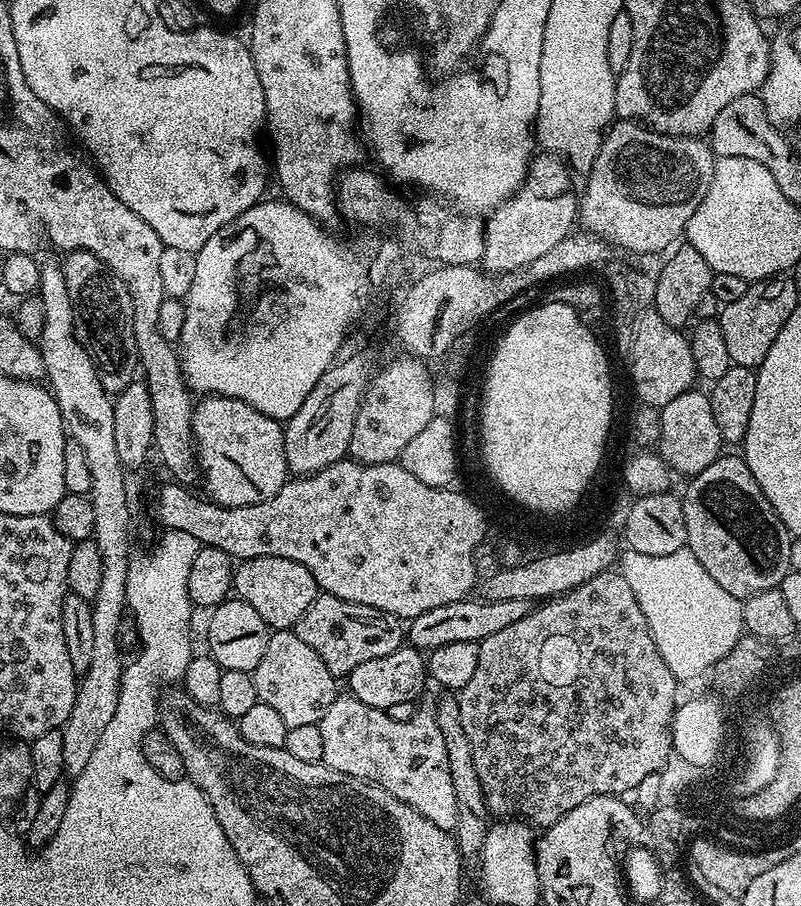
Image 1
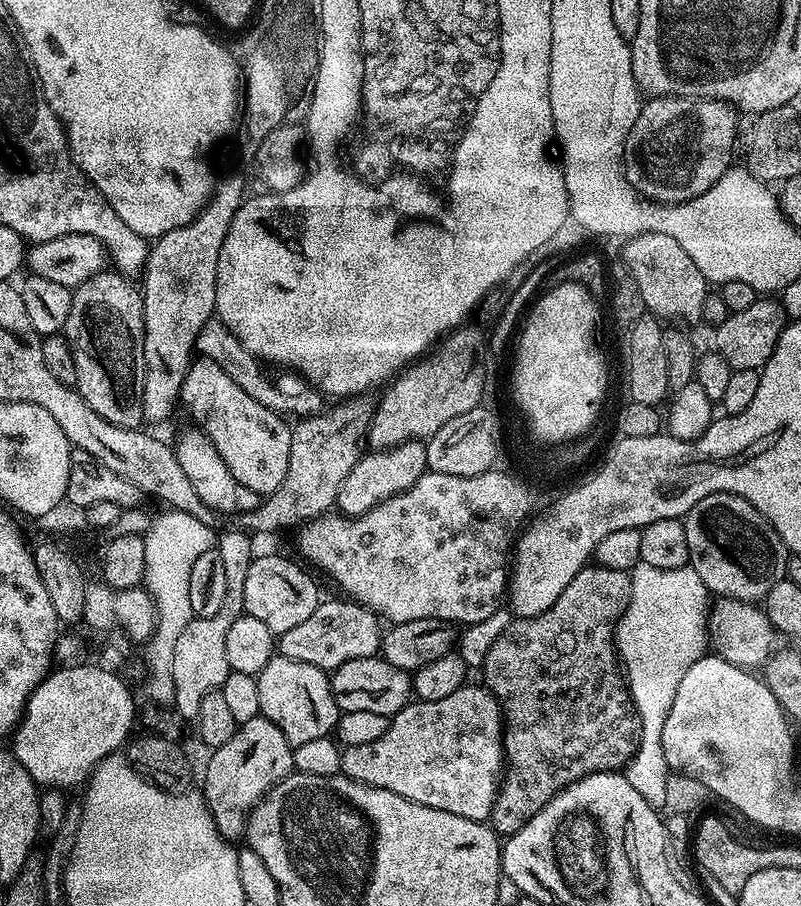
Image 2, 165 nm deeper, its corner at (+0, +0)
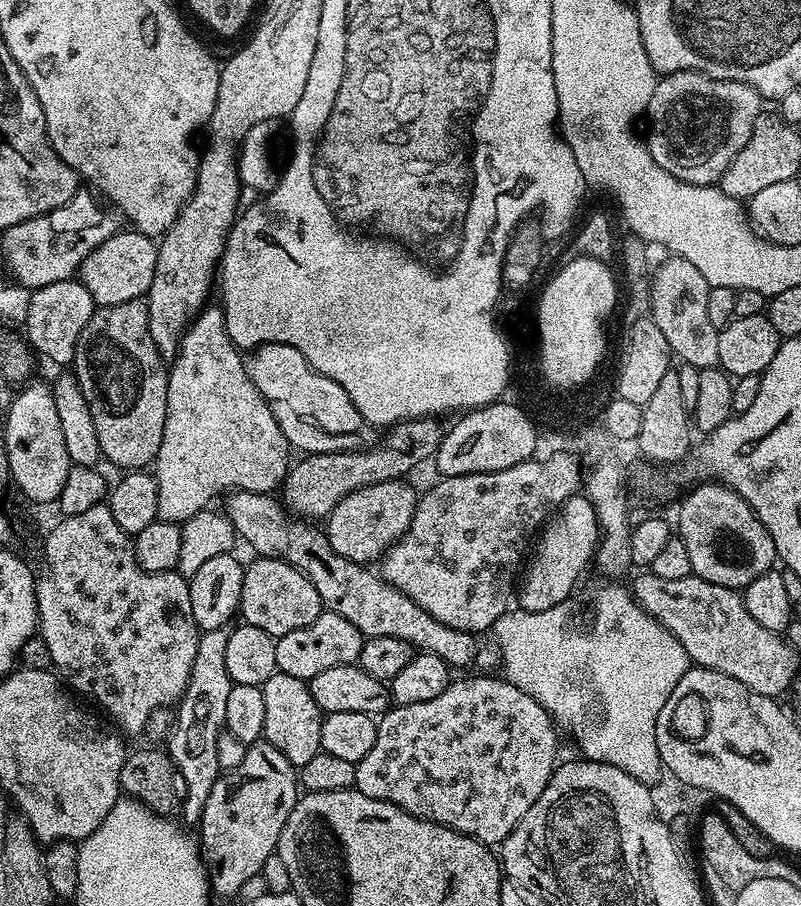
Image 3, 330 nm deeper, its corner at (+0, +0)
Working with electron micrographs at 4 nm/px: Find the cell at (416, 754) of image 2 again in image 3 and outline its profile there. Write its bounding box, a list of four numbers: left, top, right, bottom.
[355,676,558,846]

